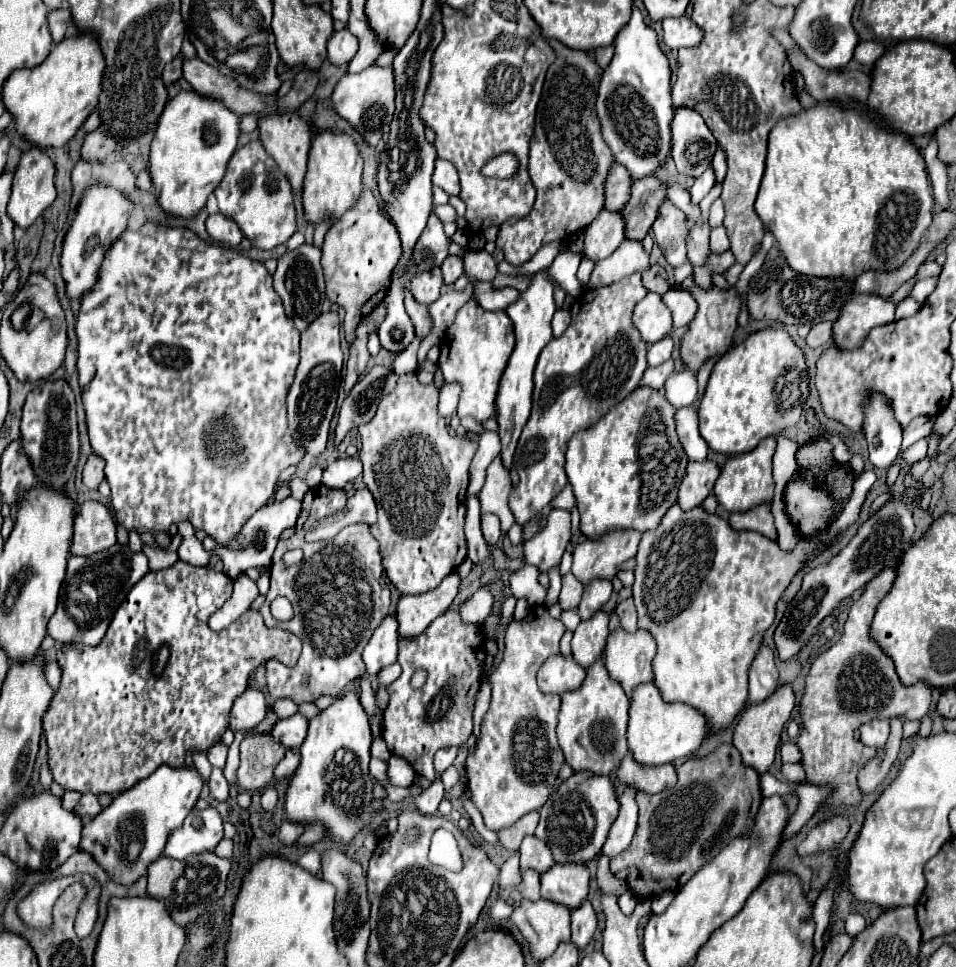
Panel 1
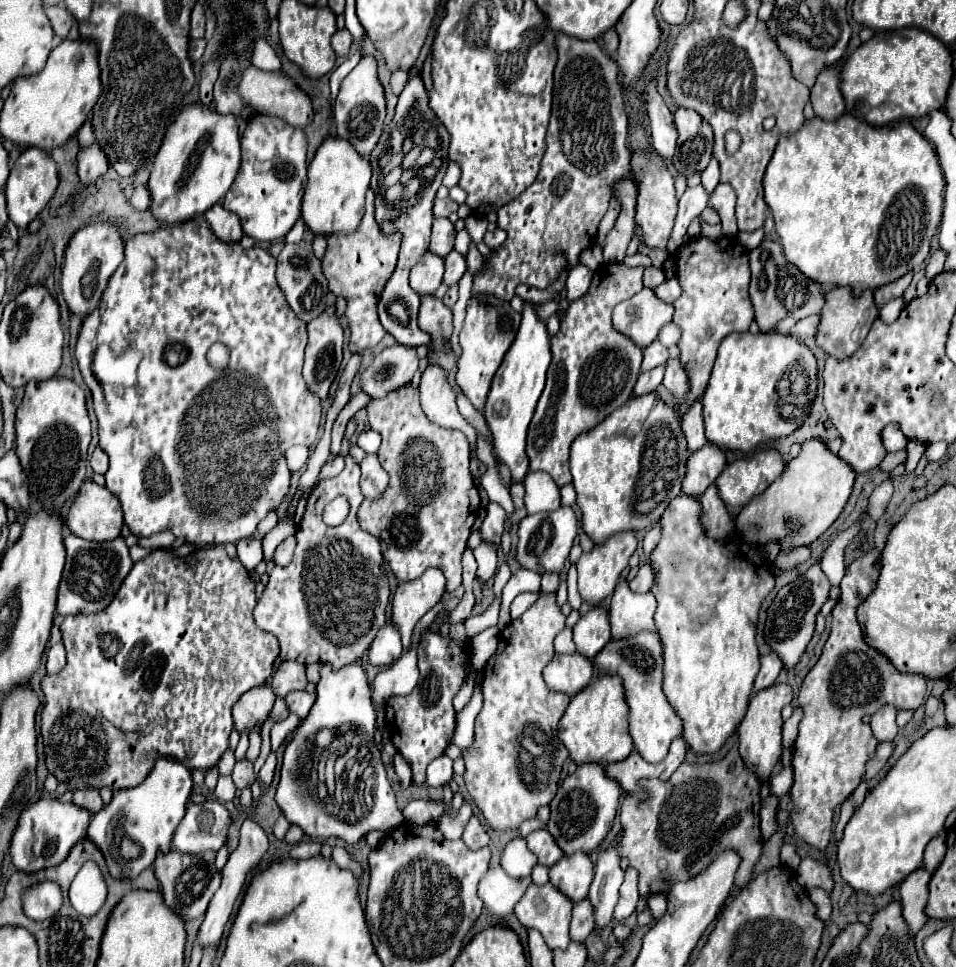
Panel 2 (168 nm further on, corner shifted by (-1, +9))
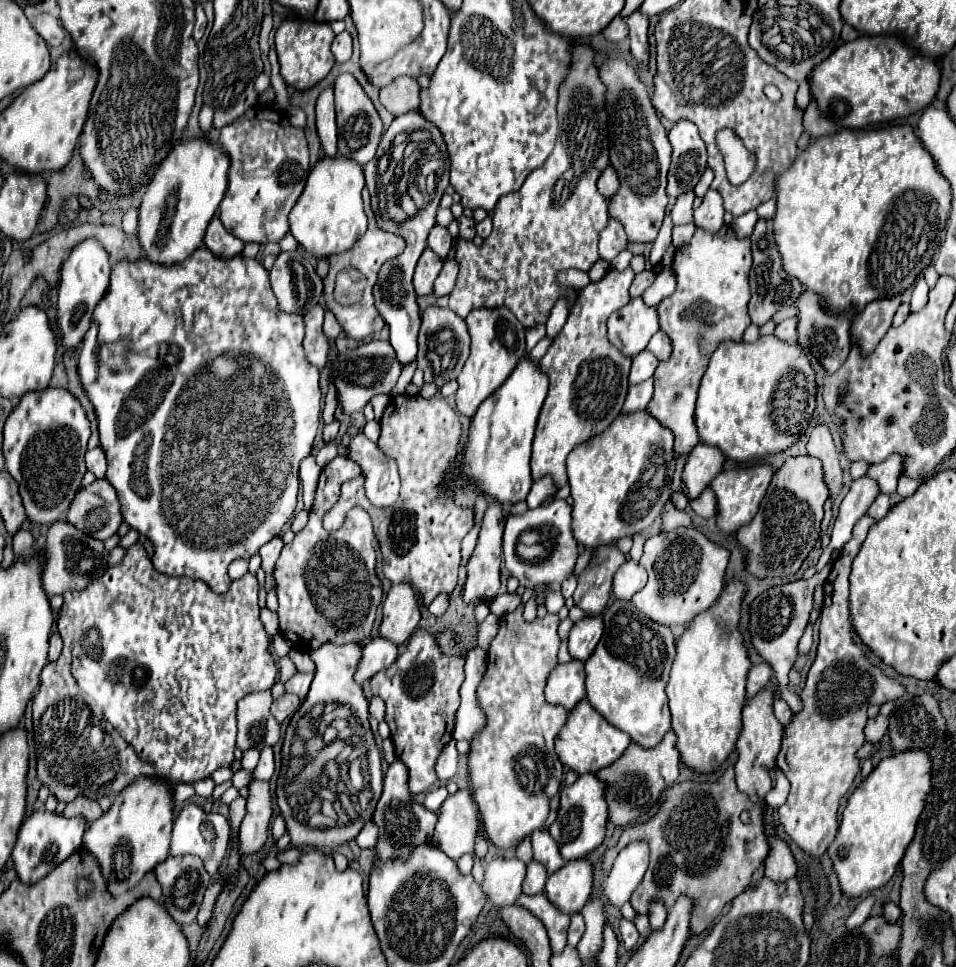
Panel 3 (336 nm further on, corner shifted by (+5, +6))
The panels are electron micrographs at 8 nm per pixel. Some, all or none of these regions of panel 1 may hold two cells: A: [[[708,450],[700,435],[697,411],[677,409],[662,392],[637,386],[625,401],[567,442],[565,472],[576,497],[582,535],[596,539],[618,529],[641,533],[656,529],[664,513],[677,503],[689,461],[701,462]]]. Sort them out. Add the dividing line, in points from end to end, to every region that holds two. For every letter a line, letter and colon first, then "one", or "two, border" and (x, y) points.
A: two, border (677, 409), (674, 419), (676, 435), (689, 460)

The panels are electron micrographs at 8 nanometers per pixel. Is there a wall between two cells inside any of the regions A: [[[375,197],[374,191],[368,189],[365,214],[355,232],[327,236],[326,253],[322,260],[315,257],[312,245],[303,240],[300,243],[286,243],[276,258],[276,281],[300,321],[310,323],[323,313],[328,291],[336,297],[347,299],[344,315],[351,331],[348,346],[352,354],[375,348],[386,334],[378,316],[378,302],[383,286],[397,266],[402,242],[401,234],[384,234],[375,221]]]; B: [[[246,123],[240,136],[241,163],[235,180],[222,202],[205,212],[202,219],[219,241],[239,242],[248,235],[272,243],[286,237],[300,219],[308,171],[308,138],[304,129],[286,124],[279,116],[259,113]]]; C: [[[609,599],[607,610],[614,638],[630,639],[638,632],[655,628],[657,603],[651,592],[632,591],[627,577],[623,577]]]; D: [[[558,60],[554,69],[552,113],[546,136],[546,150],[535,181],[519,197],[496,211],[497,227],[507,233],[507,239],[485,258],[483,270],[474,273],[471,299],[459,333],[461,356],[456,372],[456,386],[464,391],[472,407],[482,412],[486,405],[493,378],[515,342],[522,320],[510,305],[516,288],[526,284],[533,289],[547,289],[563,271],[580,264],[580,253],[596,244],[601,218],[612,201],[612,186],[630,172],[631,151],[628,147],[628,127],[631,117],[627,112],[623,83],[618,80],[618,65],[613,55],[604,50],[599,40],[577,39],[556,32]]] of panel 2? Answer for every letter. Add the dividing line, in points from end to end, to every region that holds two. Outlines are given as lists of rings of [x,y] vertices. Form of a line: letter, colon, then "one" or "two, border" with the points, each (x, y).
A: two, border (322, 260), (321, 269), (329, 290)
B: two, border (222, 202), (224, 208), (230, 210), (238, 217), (244, 234)
C: one
D: two, border (471, 298), (482, 294), (493, 294), (509, 302)

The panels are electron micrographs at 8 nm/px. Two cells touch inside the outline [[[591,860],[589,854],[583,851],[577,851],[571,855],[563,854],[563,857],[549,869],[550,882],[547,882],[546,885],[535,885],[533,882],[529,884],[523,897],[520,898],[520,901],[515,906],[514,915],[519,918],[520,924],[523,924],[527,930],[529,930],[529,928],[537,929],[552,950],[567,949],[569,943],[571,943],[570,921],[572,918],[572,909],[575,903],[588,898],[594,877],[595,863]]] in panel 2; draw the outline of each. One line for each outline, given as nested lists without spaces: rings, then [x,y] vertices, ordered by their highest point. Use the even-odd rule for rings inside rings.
[[[577,851],[564,855],[549,869],[550,882],[572,903],[588,898],[594,877],[594,864],[588,853]]]
[[[532,882],[515,906],[514,915],[519,918],[520,924],[523,924],[527,930],[529,928],[537,929],[552,950],[567,949],[571,943],[570,921],[573,906],[571,899],[560,893],[551,882],[547,882],[546,885],[535,885]]]

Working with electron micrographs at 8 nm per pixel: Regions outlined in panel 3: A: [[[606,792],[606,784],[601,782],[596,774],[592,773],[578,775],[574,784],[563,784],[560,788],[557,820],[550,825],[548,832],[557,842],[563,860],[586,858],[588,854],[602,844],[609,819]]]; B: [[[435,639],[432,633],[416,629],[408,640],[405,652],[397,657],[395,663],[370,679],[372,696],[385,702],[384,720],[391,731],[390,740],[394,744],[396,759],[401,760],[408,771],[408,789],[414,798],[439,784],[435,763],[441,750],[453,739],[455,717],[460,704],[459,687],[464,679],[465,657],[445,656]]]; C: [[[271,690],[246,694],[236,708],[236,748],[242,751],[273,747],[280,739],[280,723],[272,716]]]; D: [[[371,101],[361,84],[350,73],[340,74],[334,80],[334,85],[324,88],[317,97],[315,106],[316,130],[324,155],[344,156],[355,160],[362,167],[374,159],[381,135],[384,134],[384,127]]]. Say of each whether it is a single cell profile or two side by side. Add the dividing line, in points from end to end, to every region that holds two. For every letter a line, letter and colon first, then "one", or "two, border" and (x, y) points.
A: one
B: one
C: one
D: two, border (334, 85), (333, 106), (338, 154)

